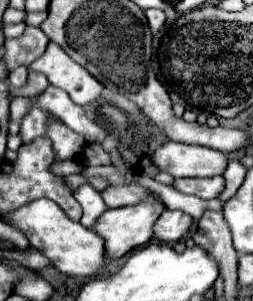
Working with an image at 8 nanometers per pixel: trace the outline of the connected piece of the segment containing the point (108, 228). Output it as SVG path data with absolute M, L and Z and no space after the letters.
M152 196L134 206L106 210L94 230L106 240L106 258L122 258L126 252L152 240L152 224L158 220L164 204Z

